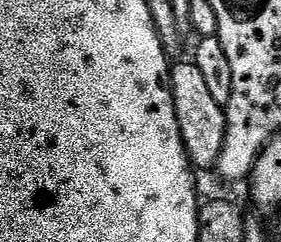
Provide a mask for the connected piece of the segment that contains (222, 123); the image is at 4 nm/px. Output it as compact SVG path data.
M194 61L179 63L176 67L174 64L169 71L169 82L177 125L187 150L187 157L191 160L192 168L214 168L219 162L221 149L225 145L225 133L227 132L227 112L225 108L217 105L217 101L213 101L205 76L202 75L201 69L197 69Z

